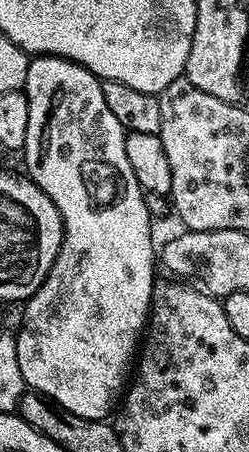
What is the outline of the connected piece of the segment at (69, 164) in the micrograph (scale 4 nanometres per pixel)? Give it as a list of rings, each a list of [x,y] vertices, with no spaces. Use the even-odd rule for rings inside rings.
[[[34,56],[29,59],[27,80],[24,93],[28,100],[28,140],[24,157],[26,157],[26,170],[31,182],[37,184],[44,193],[56,204],[62,217],[62,247],[56,260],[40,288],[30,298],[26,299],[22,314],[22,331],[17,331],[16,356],[20,356],[20,372],[24,376],[27,387],[38,391],[46,398],[51,398],[60,404],[69,414],[75,414],[88,420],[102,420],[107,417],[110,409],[115,409],[120,395],[128,382],[128,375],[132,370],[132,363],[136,358],[136,351],[140,346],[140,335],[145,331],[150,317],[150,297],[154,294],[156,277],[156,242],[154,246],[154,230],[152,219],[146,207],[146,194],[142,185],[136,180],[136,172],[132,172],[132,164],[128,164],[128,152],[124,152],[127,130],[112,116],[108,103],[104,101],[102,82],[88,68],[67,58],[51,58],[49,56]]]

